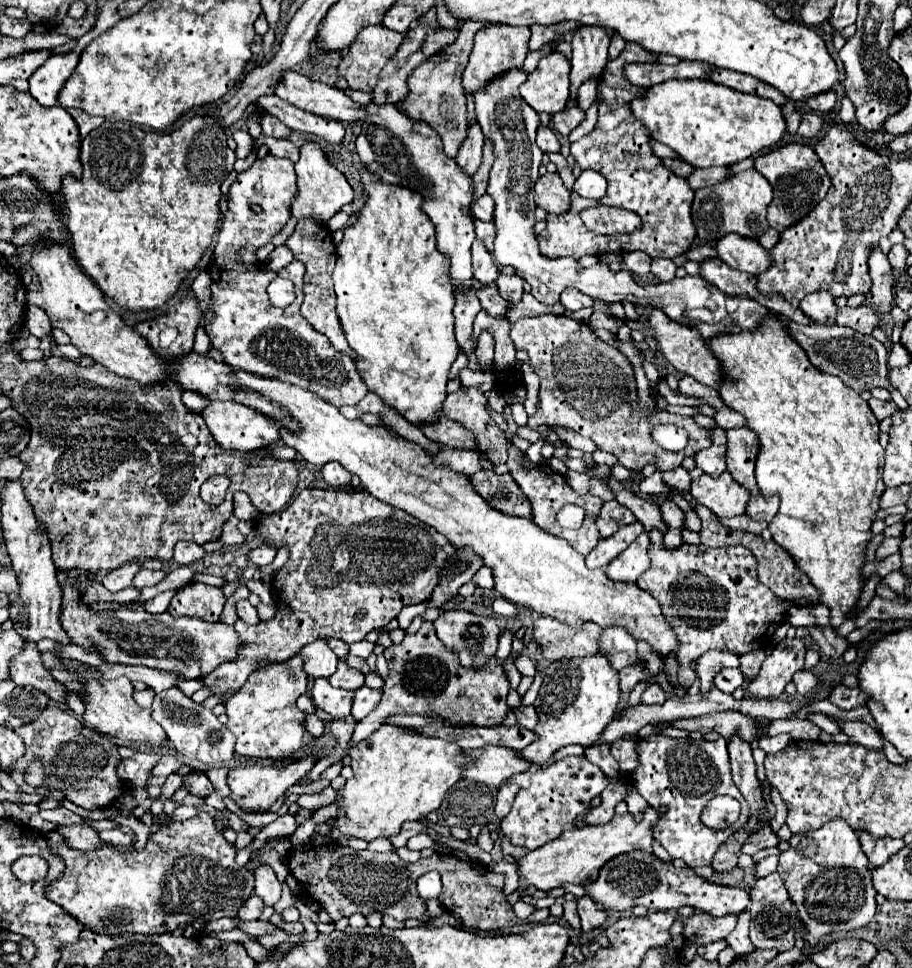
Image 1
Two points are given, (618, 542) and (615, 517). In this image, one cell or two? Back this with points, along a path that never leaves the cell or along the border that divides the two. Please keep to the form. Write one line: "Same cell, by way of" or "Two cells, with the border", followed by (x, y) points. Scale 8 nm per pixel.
Two cells, with the border (600, 538), (612, 536), (623, 526), (632, 524), (636, 519)

